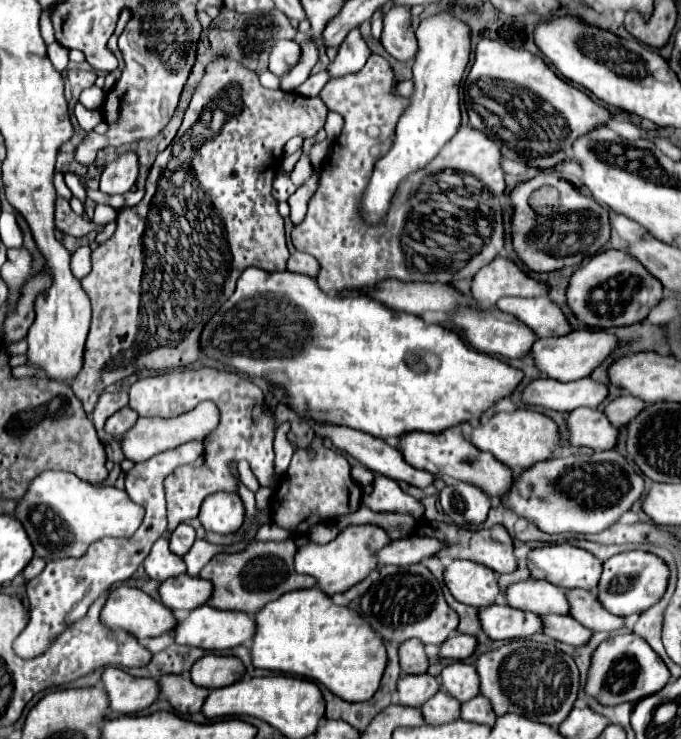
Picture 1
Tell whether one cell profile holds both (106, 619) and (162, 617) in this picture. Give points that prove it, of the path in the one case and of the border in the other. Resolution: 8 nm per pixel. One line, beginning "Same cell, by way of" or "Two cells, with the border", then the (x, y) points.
Same cell, by way of (150, 616)

